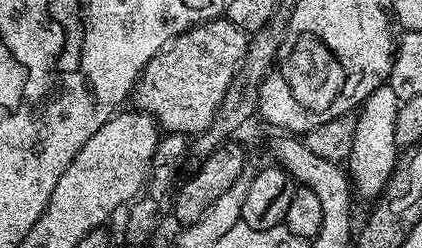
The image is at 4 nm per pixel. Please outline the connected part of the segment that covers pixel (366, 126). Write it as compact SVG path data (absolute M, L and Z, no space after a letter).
M386 84L365 98L356 115L355 144L347 159L347 173L354 191L358 195L362 194L363 197L369 198L368 200L376 199L380 195L398 165L399 147L395 140L395 116L398 105L399 100L395 92Z

